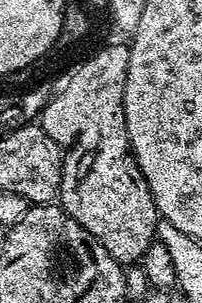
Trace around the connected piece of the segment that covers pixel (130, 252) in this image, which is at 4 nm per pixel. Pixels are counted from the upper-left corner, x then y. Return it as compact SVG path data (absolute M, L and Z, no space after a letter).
M125 42L114 43L111 47L102 47L95 55L90 55L87 59L82 59L79 63L72 64L67 69L66 76L59 81L58 88L53 88L51 97L46 102L46 108L44 108L40 116L40 126L44 129L44 133L48 133L48 137L52 137L52 141L56 141L56 145L60 145L64 152L62 157L62 189L60 192L60 206L62 210L67 211L92 237L96 237L96 241L100 241L100 245L104 245L104 249L108 249L111 260L115 264L118 262L118 265L126 265L122 263L137 264L141 260L142 254L148 249L150 243L156 239L160 218L156 201L148 189L148 181L144 181L144 173L139 169L138 161L130 150L130 138L128 137L128 129L124 121L124 85L128 77L129 56L130 48Z

